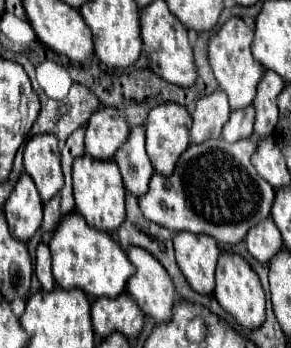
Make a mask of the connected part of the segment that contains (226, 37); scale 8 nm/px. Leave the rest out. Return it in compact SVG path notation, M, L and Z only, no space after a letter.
M239 16L229 18L219 28L219 32L213 34L207 42L207 58L209 58L211 70L215 74L215 80L217 80L219 88L223 92L227 92L231 110L245 108L253 102L257 82L263 76L263 66L251 56L251 42L253 42L253 30Z

